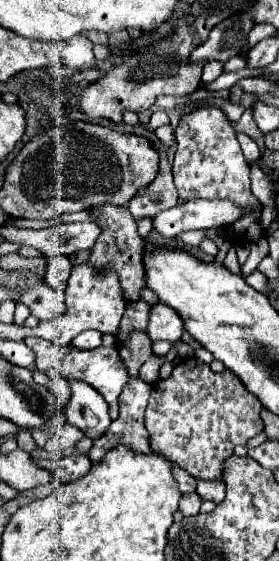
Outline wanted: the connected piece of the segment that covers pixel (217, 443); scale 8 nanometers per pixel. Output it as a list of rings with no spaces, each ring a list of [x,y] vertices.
[[[197,357],[183,359],[167,379],[153,385],[145,411],[145,427],[153,453],[173,459],[201,481],[223,481],[223,465],[237,445],[261,433],[261,401],[245,391],[229,369],[215,373]]]

